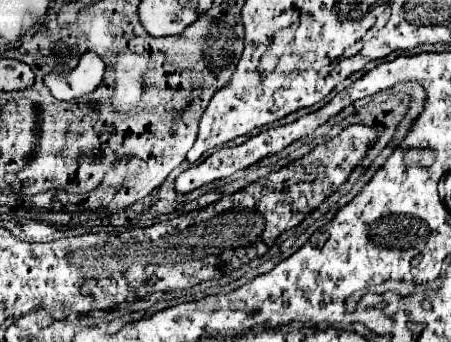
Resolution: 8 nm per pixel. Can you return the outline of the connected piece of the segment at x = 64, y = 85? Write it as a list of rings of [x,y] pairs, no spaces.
[[[87,51],[71,73],[49,73],[45,77],[45,87],[55,99],[77,99],[99,87],[103,81],[103,71],[103,61],[95,53]]]

